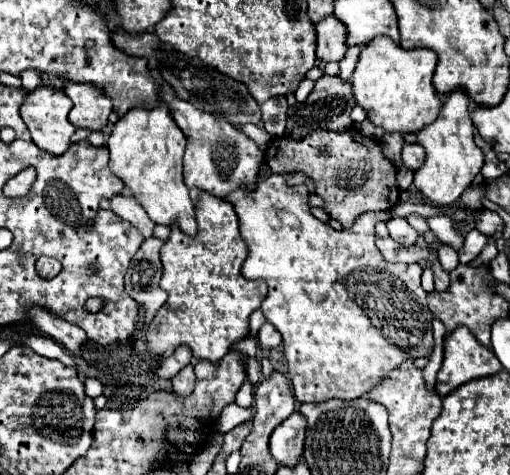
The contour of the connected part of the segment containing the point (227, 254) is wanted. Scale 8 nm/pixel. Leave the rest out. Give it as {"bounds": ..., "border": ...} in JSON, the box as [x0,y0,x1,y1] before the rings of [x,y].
{"bounds":[146,192,266,364],"border":[[[200,192],[196,200],[196,220],[198,220],[196,236],[186,236],[184,232],[178,232],[178,228],[172,228],[168,242],[162,246],[164,274],[160,280],[160,288],[168,292],[168,302],[156,312],[152,324],[146,328],[146,342],[148,342],[148,350],[158,356],[172,354],[176,346],[184,344],[192,350],[194,358],[210,360],[212,364],[218,364],[222,356],[228,354],[232,344],[250,336],[250,314],[260,308],[266,296],[266,284],[258,280],[246,280],[240,274],[240,266],[248,256],[248,248],[240,236],[238,216],[230,202]]]}

